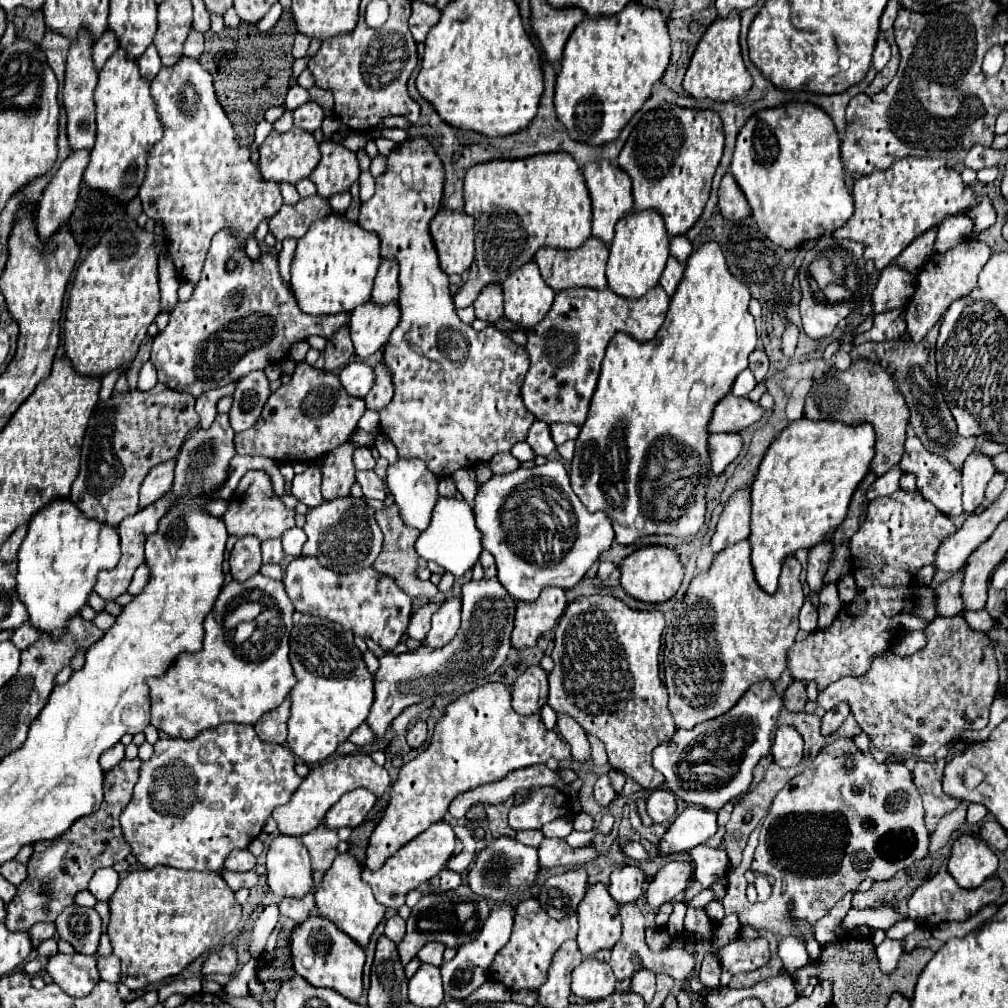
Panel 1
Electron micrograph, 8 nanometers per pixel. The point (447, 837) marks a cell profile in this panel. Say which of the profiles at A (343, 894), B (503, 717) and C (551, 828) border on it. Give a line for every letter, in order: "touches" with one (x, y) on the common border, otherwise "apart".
A: touches (371, 889)
B: touches (401, 847)
C: apart

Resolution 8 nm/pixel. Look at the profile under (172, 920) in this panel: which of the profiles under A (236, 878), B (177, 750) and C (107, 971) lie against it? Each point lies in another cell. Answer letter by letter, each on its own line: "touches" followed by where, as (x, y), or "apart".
A: touches (225, 882)
B: touches (180, 868)
C: touches (120, 965)

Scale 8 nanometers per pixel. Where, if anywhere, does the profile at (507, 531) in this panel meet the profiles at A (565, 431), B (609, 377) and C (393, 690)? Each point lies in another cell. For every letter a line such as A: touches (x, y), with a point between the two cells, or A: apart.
A: apart
B: touches (588, 509)
C: touches (505, 589)

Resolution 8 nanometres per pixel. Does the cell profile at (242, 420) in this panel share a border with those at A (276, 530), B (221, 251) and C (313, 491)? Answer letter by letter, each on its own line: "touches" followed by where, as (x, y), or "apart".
A: apart
B: touches (248, 373)
C: apart

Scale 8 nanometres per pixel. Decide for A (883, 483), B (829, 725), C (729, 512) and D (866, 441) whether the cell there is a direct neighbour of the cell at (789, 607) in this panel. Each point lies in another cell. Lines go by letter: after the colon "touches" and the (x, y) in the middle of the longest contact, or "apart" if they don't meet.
A: apart
B: apart
C: touches (730, 545)
D: touches (754, 575)

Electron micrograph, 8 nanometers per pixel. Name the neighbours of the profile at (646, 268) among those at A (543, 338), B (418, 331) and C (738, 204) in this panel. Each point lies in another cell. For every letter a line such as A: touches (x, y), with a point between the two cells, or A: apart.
A: touches (628, 297)
B: apart
C: apart

